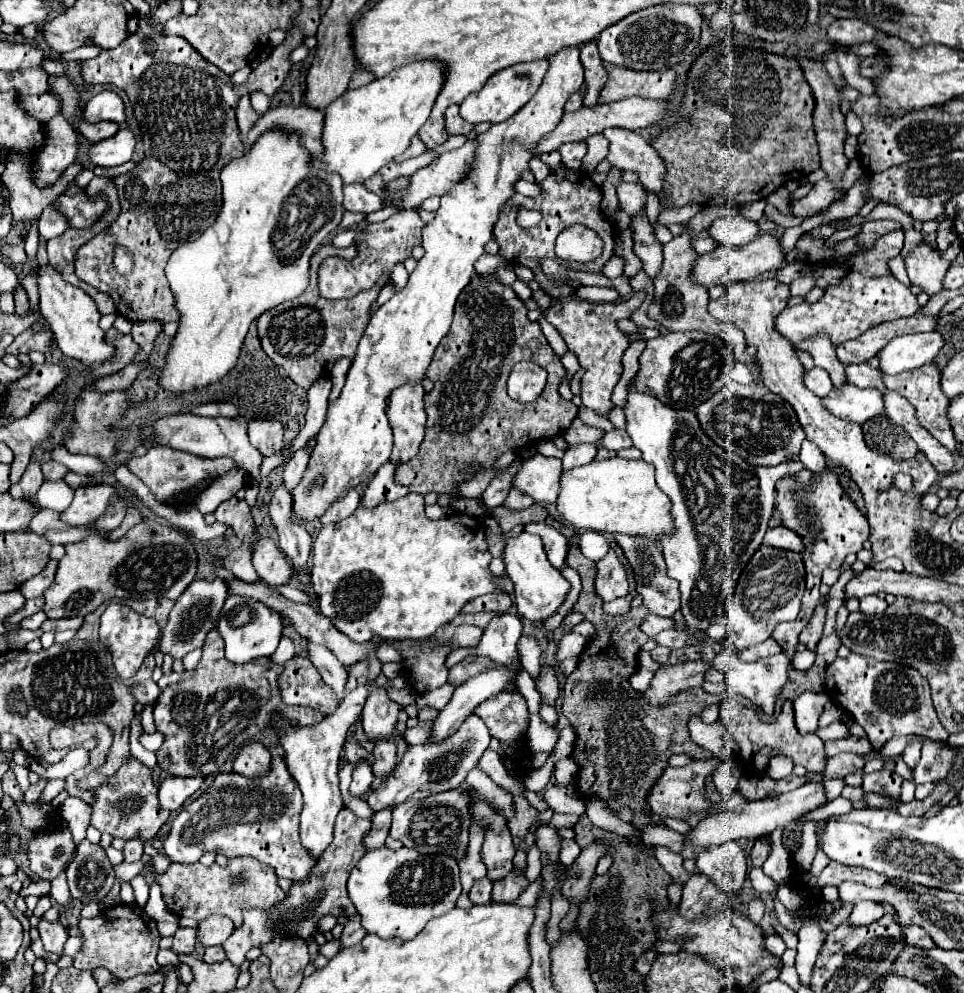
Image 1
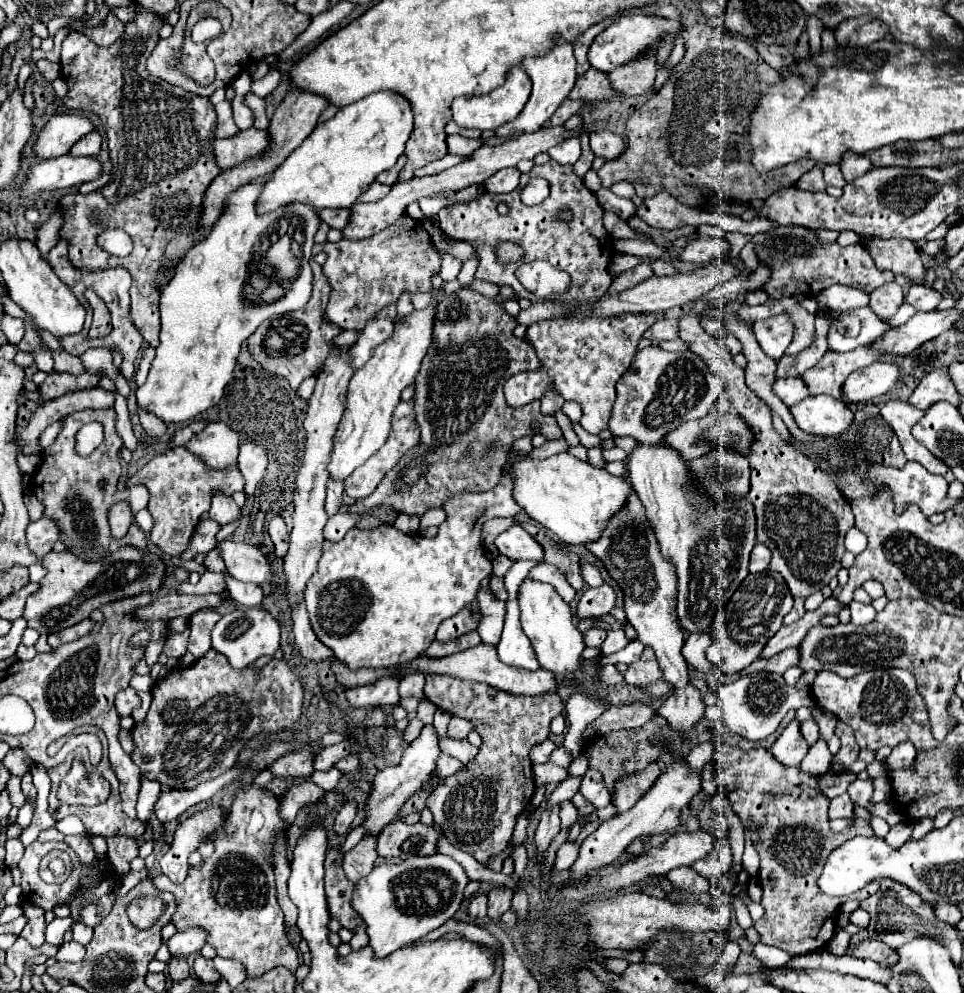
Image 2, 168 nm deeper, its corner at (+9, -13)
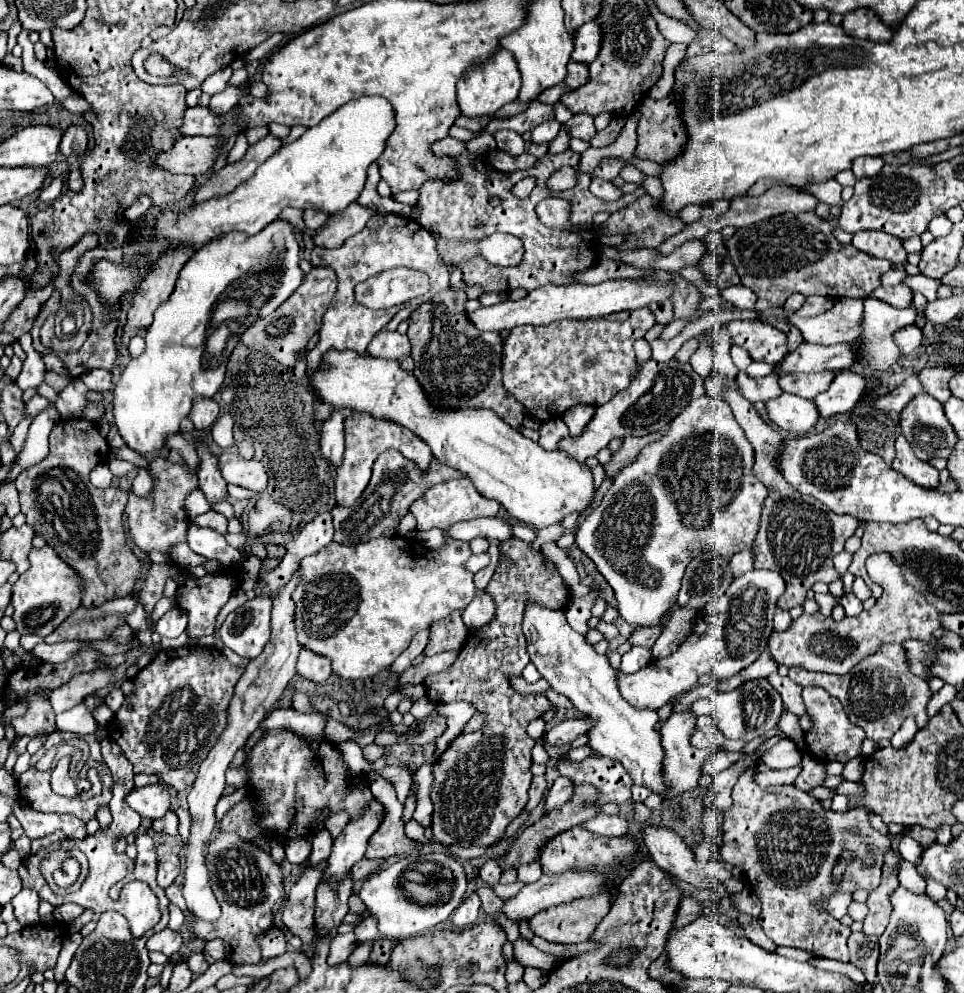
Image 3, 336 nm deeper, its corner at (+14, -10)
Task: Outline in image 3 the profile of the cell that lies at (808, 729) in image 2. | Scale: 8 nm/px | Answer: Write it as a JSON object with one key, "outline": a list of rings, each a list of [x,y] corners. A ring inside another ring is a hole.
{"outline":[[[785,710],[783,716],[781,716],[781,720],[779,720],[779,726],[781,726],[783,734],[789,736],[789,738],[793,738],[801,750],[807,750],[807,744],[805,744],[805,732],[803,732],[803,728],[799,726],[799,718],[797,718],[795,714],[791,714],[791,712]]]}

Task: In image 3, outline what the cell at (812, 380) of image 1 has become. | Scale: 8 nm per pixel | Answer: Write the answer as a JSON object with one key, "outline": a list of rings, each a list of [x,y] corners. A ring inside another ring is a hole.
{"outline":[[[743,372],[743,374],[737,374],[737,382],[739,382],[741,394],[749,402],[757,402],[757,400],[765,400],[767,402],[767,400],[773,400],[775,396],[783,394],[777,374],[769,374],[765,378],[749,378]]]}

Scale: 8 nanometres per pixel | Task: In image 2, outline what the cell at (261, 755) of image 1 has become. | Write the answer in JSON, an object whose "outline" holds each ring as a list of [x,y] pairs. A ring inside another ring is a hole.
{"outline":[[[246,785],[238,789],[232,811],[226,819],[226,825],[210,837],[214,845],[212,857],[204,859],[200,867],[190,867],[188,877],[180,885],[172,883],[166,875],[154,877],[154,885],[160,891],[170,891],[176,897],[178,911],[174,913],[174,919],[172,919],[176,929],[186,931],[190,927],[200,927],[208,931],[206,943],[214,945],[220,957],[240,961],[248,977],[260,977],[266,971],[280,965],[290,971],[296,971],[300,965],[296,949],[290,945],[290,941],[284,935],[284,921],[282,921],[284,915],[276,901],[276,877],[272,871],[272,857],[274,857],[278,833],[284,833],[288,829],[288,823],[280,817],[278,807],[280,807],[278,799],[270,791],[258,785]]]}

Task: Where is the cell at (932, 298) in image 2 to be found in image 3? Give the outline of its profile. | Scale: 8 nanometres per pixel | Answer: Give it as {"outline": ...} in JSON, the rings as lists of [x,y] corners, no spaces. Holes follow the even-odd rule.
{"outline":[[[899,284],[899,286],[879,286],[871,296],[895,306],[895,308],[907,308],[911,306],[913,302],[913,290],[905,284]]]}

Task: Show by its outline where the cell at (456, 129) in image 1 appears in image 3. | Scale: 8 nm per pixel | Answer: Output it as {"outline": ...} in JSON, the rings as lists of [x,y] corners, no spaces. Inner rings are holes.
{"outline":[[[459,116],[457,122],[455,122],[455,126],[467,128],[467,130],[471,130],[471,132],[479,132],[479,130],[483,130],[483,128],[487,126],[487,122],[489,122],[487,116],[483,116],[483,118],[467,118],[467,116]]]}

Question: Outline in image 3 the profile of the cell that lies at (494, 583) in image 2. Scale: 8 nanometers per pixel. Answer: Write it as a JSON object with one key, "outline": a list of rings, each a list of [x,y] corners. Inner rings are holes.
{"outline":[[[519,538],[515,540],[505,540],[501,542],[501,552],[505,554],[507,560],[499,562],[487,592],[495,598],[497,602],[497,614],[495,620],[477,630],[477,632],[469,632],[465,646],[461,648],[455,664],[439,674],[431,674],[423,680],[427,698],[435,704],[445,704],[445,702],[469,702],[473,704],[473,708],[481,714],[485,714],[485,722],[483,728],[473,732],[473,734],[465,734],[465,736],[457,736],[451,746],[443,752],[443,756],[433,764],[433,788],[431,788],[431,802],[435,806],[433,810],[433,838],[437,842],[441,842],[443,846],[493,846],[495,842],[501,840],[505,828],[509,826],[509,822],[525,808],[527,804],[527,790],[531,784],[531,748],[535,744],[535,740],[527,734],[527,724],[535,718],[541,718],[547,710],[553,710],[553,704],[541,696],[541,694],[529,694],[529,696],[521,696],[517,694],[511,686],[509,686],[509,678],[507,676],[521,676],[523,668],[530,662],[526,651],[526,639],[521,632],[521,622],[523,622],[523,610],[525,610],[525,600],[533,600],[539,602],[547,608],[565,608],[569,602],[569,590],[563,582],[563,578],[559,576],[559,572],[555,570],[555,566],[539,552],[531,550],[531,544],[521,542]]]}

